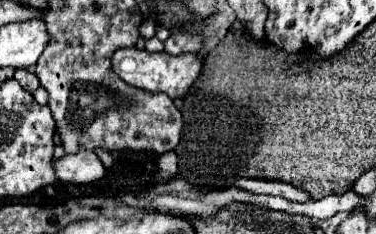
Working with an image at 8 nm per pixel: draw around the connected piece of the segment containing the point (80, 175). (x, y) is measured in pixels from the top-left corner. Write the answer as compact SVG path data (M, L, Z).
M79 150L77 154L63 154L57 160L51 160L53 170L61 182L89 184L97 182L105 174L105 166L91 150Z

